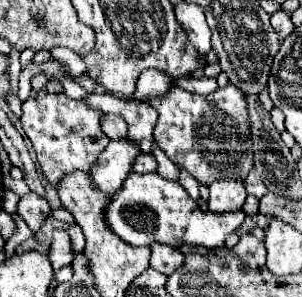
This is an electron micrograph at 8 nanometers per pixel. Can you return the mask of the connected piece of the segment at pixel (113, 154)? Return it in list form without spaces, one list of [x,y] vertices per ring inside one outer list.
[[[128,139],[110,141],[108,147],[98,155],[96,165],[90,169],[90,183],[104,195],[114,195],[130,173],[138,153],[138,145]]]

